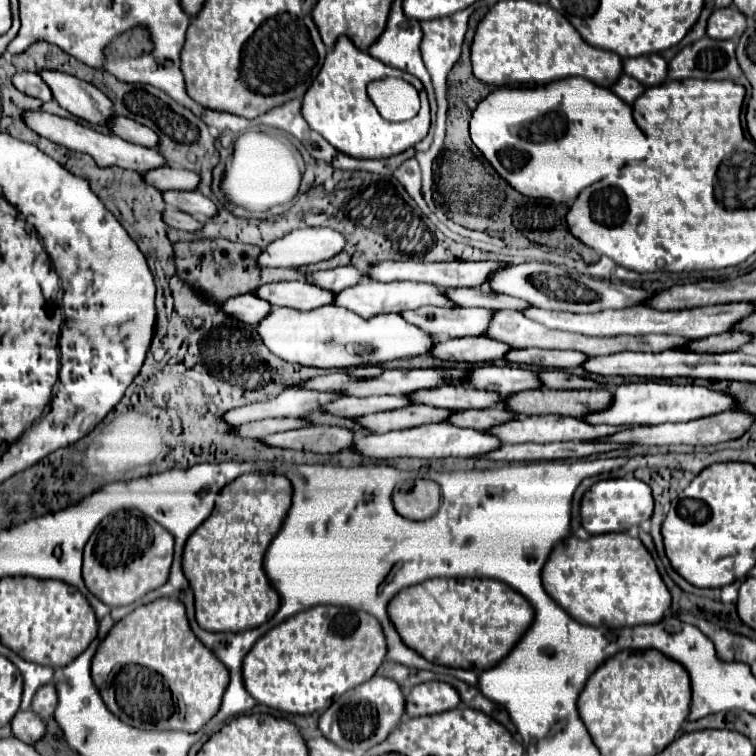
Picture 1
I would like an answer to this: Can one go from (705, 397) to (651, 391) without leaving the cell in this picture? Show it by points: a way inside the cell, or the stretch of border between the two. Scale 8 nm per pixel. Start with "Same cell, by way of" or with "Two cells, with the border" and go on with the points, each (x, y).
Same cell, by way of (678, 395)

